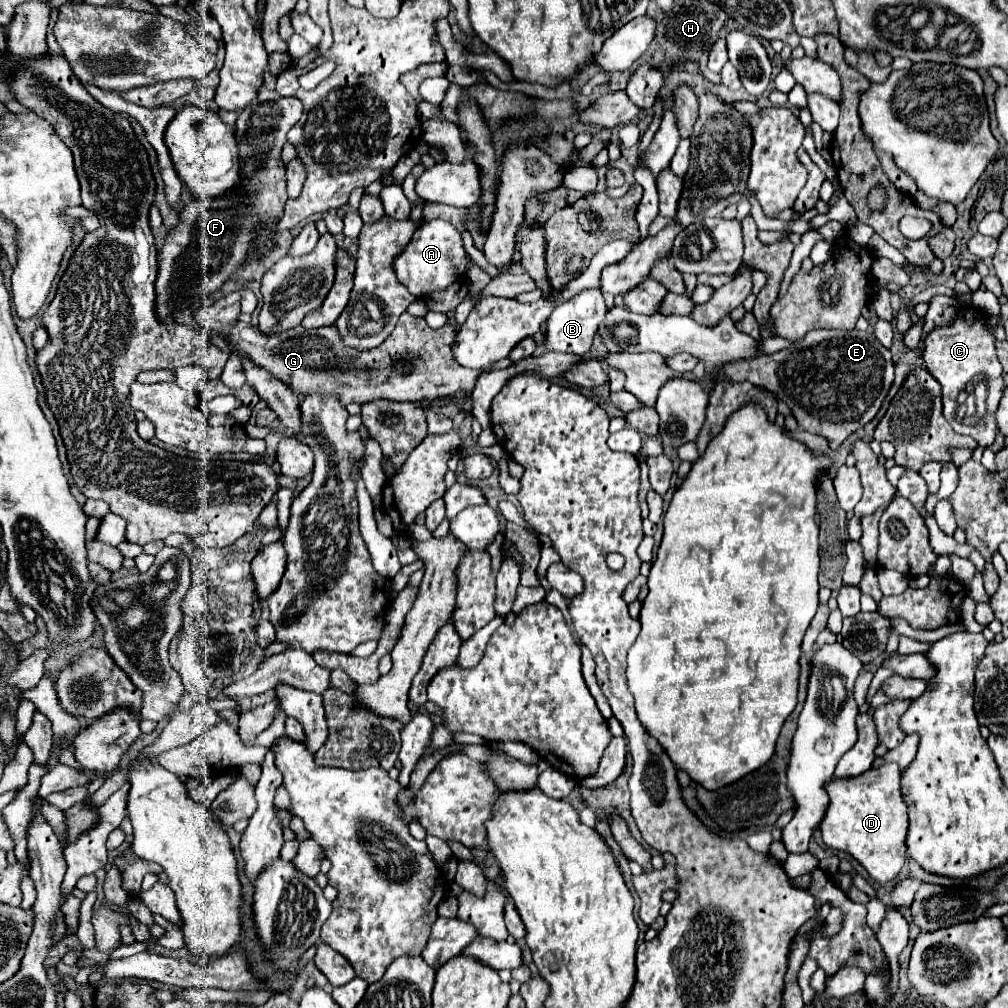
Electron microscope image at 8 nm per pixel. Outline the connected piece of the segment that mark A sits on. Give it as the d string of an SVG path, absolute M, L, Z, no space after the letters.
M430 220L418 226L410 244L394 262L394 272L412 296L426 298L434 290L446 288L450 282L454 282L456 274L466 272L466 266L468 266L468 254L462 246L460 232L446 220Z

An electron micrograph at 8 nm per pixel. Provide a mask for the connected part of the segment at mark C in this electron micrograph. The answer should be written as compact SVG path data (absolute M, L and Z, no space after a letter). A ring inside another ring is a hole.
M966 308L958 312L956 322L952 322L946 328L936 328L928 338L926 338L926 350L924 350L924 368L928 368L928 372L940 382L942 386L942 404L944 404L944 416L946 420L952 424L952 428L958 434L968 434L972 436L978 446L988 448L992 446L998 428L994 422L994 414L998 408L998 402L1002 398L1004 392L1004 382L1002 382L1002 366L996 358L996 350L994 350L994 342L996 338L988 332L986 322L998 324L998 316L986 316L974 308ZM980 378L982 382L986 382L988 388L988 396L986 396L986 414L982 418L970 418L966 416L966 412L962 412L958 398L960 392L966 390L966 386Z

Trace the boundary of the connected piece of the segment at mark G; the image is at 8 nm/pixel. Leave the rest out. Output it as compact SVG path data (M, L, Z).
M408 312L400 316L400 322L386 342L360 354L342 344L336 326L316 328L310 332L296 326L282 334L262 334L256 326L238 321L230 330L228 340L236 352L246 354L254 364L290 384L298 396L338 394L344 400L342 404L364 404L376 398L398 402L418 402L422 398L434 400L454 392L472 390L480 376L480 370L462 368L452 358L454 328L450 324L432 330L424 318L410 316Z

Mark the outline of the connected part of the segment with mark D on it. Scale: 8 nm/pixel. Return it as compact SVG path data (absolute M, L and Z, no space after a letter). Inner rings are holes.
M884 764L870 768L868 772L852 778L832 778L826 782L830 806L820 820L822 840L828 848L848 852L854 856L868 874L886 884L898 876L906 858L906 834L908 834L908 806L904 802L900 774L904 770L896 764Z

